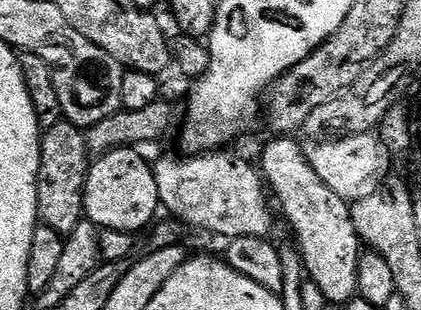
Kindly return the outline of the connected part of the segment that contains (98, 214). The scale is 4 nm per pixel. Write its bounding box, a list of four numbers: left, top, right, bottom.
[84,147,161,235]

